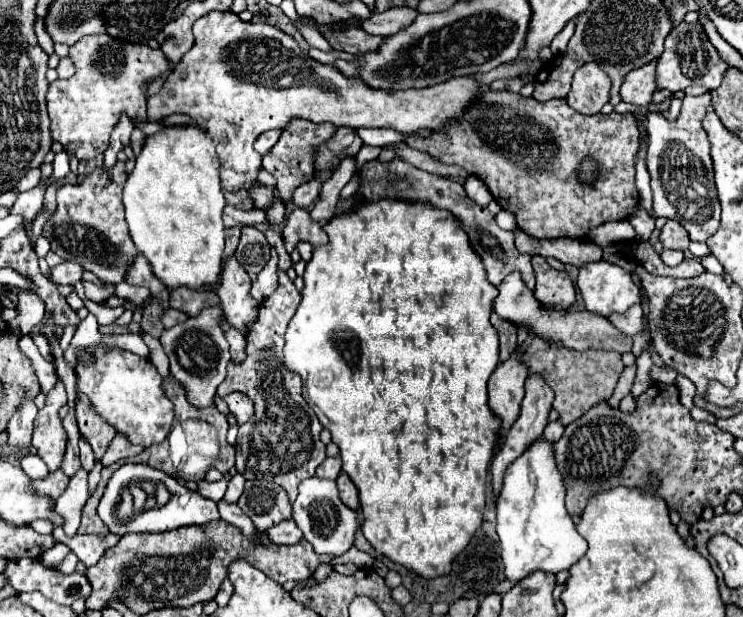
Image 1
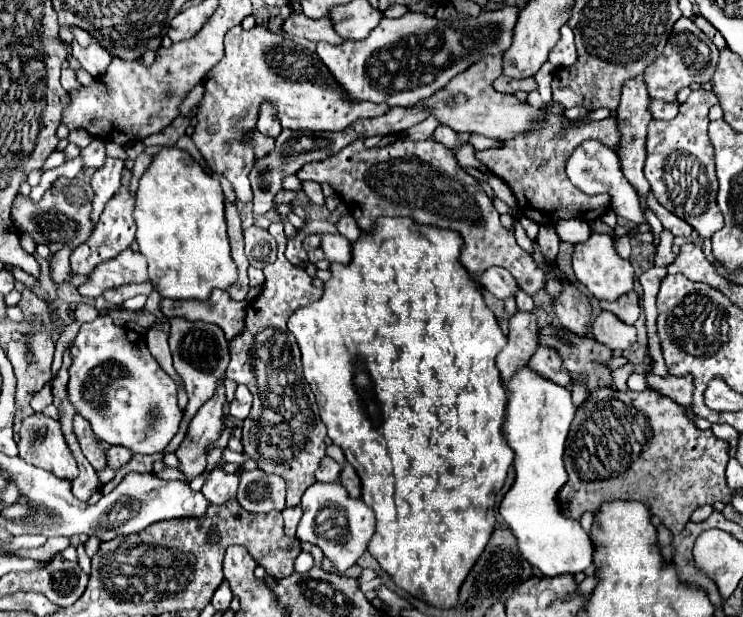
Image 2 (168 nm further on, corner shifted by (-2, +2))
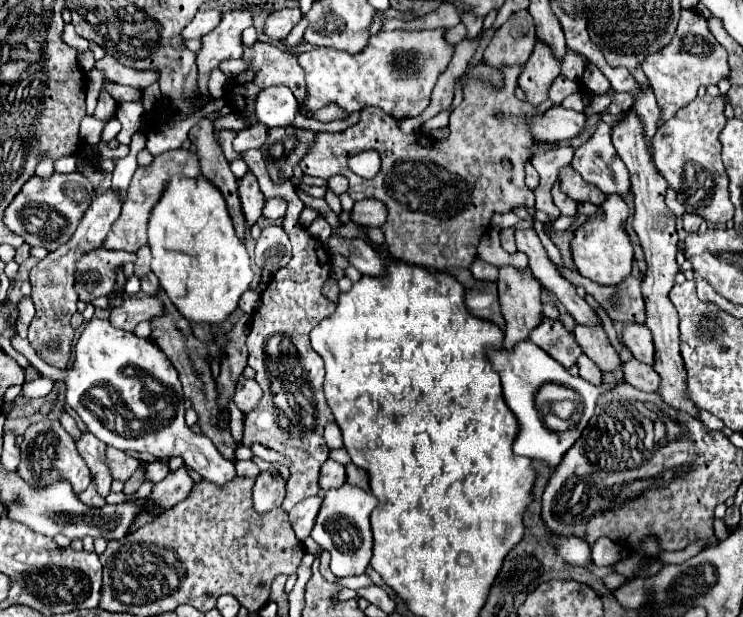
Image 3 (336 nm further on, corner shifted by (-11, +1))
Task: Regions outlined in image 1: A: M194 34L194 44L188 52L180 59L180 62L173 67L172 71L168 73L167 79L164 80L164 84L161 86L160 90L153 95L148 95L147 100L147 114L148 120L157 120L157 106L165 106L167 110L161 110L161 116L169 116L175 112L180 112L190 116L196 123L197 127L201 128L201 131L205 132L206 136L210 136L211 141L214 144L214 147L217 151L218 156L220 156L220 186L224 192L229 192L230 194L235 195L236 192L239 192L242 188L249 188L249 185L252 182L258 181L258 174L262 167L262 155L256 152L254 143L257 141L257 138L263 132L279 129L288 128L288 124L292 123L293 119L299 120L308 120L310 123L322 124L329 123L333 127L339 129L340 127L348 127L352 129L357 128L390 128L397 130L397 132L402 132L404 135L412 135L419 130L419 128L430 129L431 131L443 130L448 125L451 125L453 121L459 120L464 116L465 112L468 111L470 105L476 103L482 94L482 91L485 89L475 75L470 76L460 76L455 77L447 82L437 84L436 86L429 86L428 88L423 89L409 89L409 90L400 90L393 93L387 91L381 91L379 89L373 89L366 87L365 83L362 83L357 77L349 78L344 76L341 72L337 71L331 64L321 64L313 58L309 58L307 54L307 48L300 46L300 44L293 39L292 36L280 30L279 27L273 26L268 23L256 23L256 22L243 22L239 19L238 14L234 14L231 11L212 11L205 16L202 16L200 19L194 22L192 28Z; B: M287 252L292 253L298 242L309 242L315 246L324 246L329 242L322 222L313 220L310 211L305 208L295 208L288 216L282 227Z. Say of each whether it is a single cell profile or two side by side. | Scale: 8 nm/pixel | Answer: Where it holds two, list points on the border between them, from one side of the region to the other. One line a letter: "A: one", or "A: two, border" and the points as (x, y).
A: one
B: one

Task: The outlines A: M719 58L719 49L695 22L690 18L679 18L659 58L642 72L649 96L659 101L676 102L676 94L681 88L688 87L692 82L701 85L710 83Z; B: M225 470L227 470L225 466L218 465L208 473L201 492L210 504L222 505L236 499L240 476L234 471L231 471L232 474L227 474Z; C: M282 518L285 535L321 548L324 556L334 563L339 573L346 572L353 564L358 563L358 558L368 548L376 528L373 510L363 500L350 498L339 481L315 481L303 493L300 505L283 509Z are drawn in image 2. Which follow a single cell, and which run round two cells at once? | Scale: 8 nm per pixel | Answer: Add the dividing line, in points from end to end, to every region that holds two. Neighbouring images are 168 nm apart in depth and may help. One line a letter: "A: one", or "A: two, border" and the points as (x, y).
A: one
B: one
C: two, border (300, 504), (301, 517), (295, 528), (296, 536)

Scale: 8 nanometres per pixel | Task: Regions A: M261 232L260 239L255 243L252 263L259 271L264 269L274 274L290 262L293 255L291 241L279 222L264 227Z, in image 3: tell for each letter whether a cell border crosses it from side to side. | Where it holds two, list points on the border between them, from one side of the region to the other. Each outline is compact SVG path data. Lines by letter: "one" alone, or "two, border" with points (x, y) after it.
A: one

